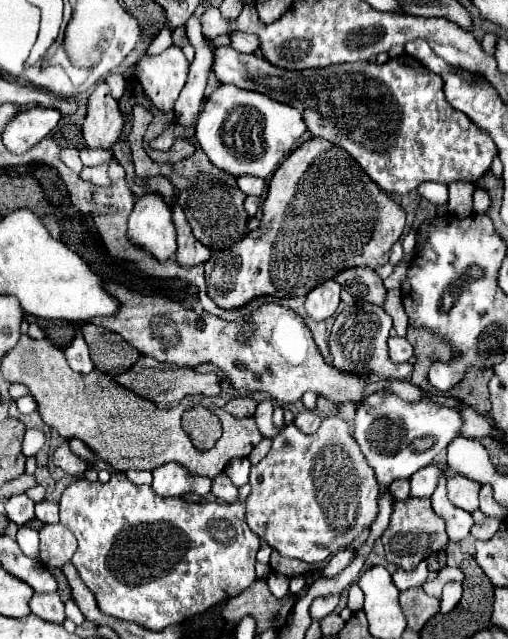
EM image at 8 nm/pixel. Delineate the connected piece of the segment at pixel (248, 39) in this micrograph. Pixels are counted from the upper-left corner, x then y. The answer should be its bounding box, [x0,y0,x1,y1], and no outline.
[231,32,259,53]

